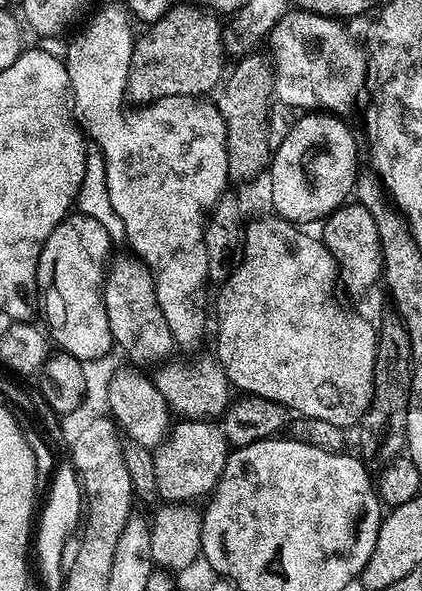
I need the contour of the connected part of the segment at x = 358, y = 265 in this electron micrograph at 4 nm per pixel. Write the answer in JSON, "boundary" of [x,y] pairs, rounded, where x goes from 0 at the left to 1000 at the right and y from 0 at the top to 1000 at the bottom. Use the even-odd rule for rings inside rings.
{"boundary":[[[822,343],[789,357],[763,379],[761,406],[801,445],[810,487],[832,499],[855,499],[905,470],[910,452],[903,438],[903,403],[896,382],[865,349]]]}

